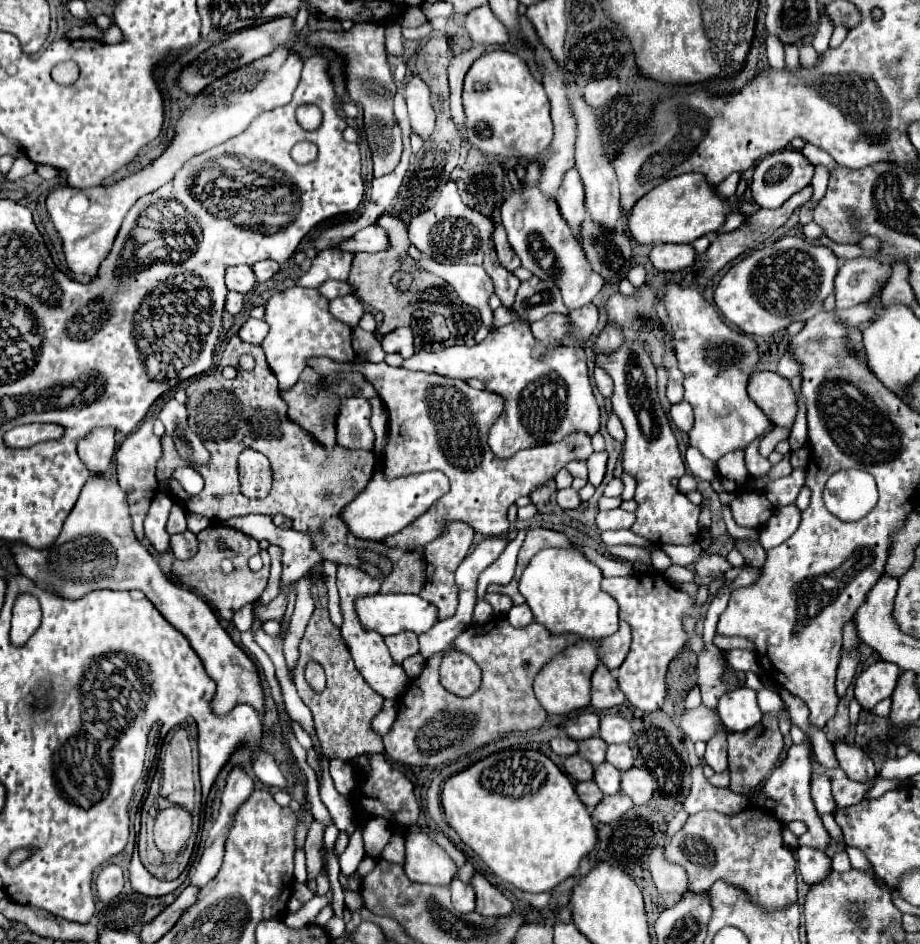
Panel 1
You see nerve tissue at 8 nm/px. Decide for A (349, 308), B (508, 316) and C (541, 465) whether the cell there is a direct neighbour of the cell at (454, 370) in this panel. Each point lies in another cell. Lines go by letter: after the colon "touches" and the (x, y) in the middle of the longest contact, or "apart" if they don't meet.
A: apart
B: touches (508, 324)
C: touches (494, 423)

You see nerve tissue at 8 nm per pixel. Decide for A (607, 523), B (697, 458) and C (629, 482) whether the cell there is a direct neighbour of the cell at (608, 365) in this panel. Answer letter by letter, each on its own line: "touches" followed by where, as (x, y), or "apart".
A: touches (635, 520)
B: touches (684, 463)
C: touches (635, 481)

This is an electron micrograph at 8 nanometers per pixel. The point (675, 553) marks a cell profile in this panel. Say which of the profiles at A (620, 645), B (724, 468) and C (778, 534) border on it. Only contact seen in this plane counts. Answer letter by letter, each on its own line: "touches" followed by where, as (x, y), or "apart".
A: apart
B: apart
C: apart

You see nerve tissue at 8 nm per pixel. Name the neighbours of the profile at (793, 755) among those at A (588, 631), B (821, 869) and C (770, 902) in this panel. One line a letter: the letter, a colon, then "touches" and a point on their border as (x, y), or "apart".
A: apart
B: touches (813, 846)
C: touches (776, 816)

